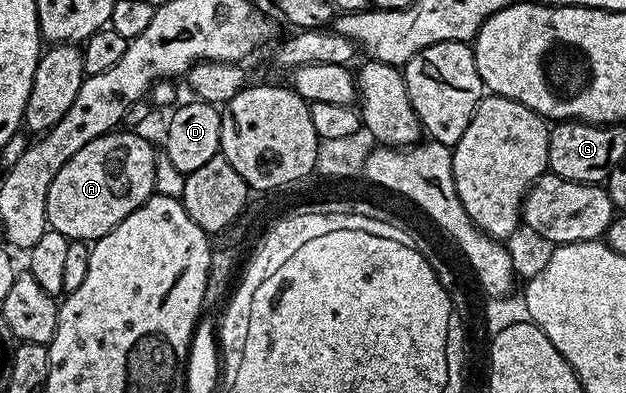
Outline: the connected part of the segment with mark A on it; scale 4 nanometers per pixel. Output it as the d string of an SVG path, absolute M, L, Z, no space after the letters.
M113 130L105 136L94 138L50 182L50 194L46 194L46 218L48 227L53 232L62 234L69 242L82 240L85 242L95 242L110 234L122 218L126 218L138 206L145 204L154 195L154 166L156 165L157 149L152 149L152 144L144 136L139 136L139 131Z

